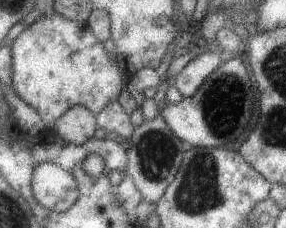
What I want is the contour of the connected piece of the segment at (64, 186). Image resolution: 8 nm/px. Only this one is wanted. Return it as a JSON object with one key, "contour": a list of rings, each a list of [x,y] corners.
{"contour":[[[54,162],[40,163],[35,168],[34,189],[36,200],[57,212],[70,211],[82,197],[74,172]]]}

